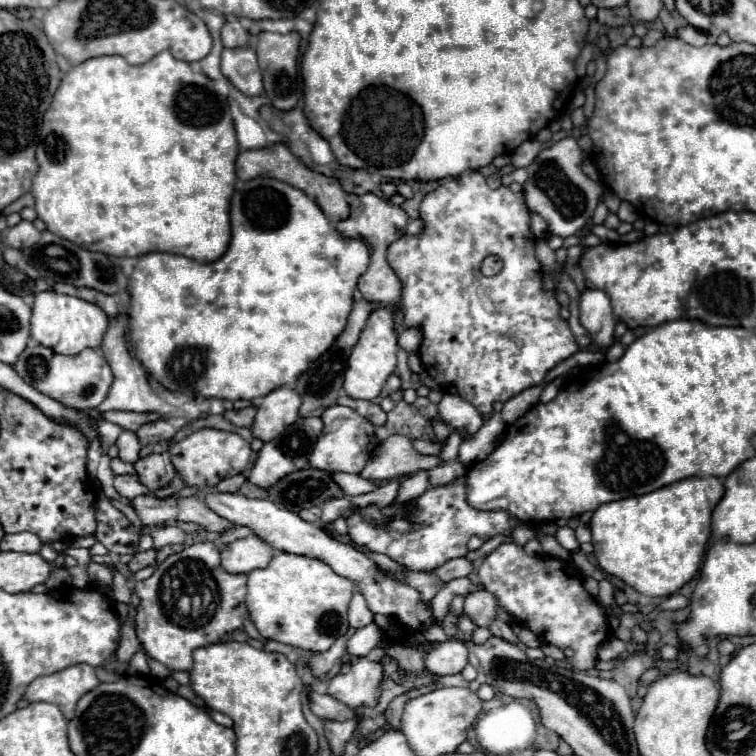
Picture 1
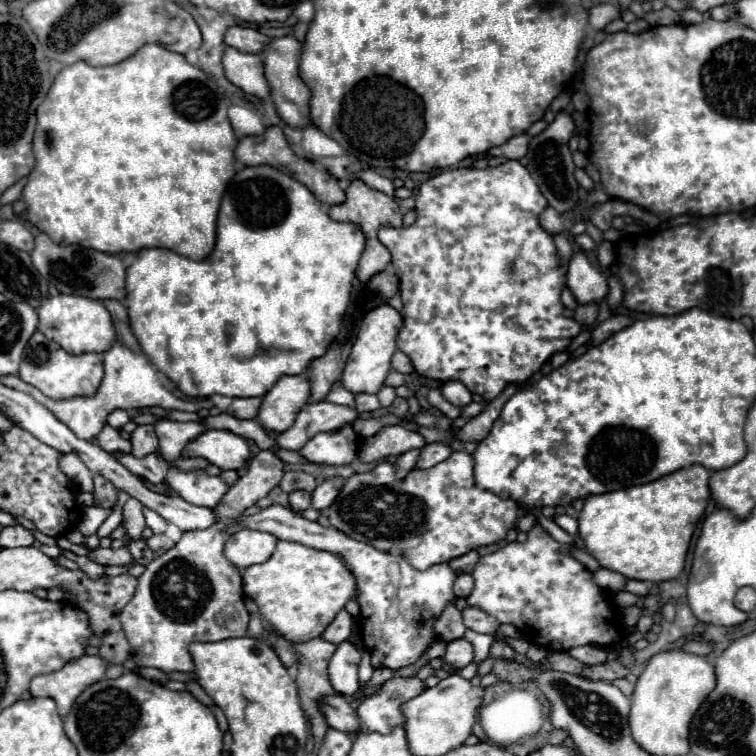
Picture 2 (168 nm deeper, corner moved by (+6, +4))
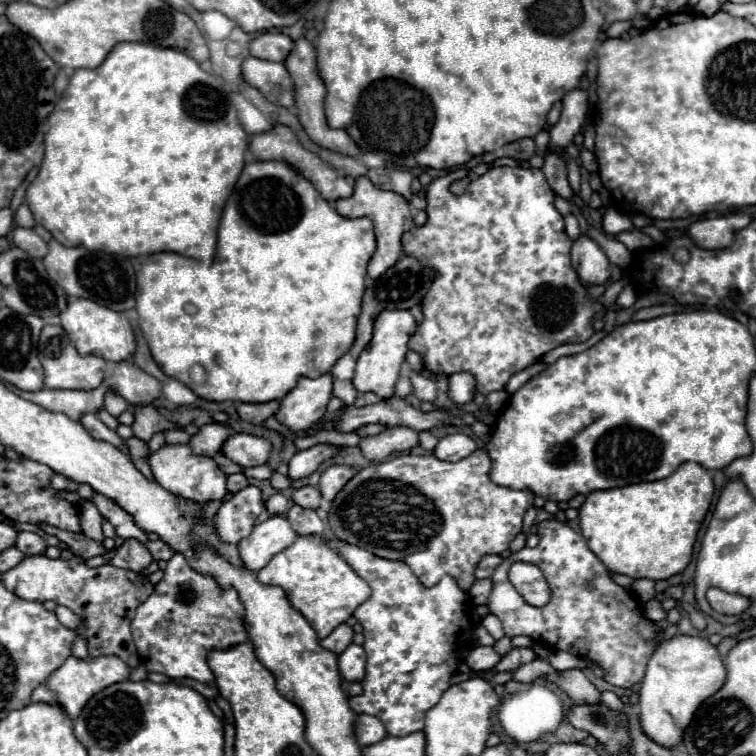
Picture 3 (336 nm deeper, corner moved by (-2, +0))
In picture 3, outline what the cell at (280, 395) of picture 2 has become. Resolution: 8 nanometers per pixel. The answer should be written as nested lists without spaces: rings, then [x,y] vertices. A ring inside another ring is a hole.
[[[330,373],[318,379],[302,377],[298,385],[280,401],[276,419],[294,433],[306,431],[324,417],[326,405],[332,397],[332,381]]]

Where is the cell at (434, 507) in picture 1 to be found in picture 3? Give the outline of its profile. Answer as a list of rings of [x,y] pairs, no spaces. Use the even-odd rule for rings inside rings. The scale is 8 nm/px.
[[[484,449],[474,451],[462,461],[450,463],[442,461],[432,453],[426,455],[400,455],[390,461],[370,465],[358,471],[344,489],[334,497],[332,509],[328,513],[328,523],[340,541],[358,545],[382,559],[404,561],[424,587],[436,585],[442,575],[456,579],[462,591],[468,591],[476,581],[474,571],[484,555],[502,553],[508,549],[510,541],[522,531],[522,517],[534,503],[532,491],[514,491],[500,487],[490,479],[492,461]],[[480,499],[484,505],[482,515],[468,515],[466,505]]]

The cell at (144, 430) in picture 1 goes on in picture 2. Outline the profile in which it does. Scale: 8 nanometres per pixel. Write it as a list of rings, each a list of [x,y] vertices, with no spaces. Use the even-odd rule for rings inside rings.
[[[162,419],[154,425],[156,437],[160,441],[162,451],[174,451],[176,449],[176,459],[180,459],[180,453],[186,443],[196,439],[202,431],[206,431],[204,425],[200,423],[180,423],[180,421],[168,421]]]

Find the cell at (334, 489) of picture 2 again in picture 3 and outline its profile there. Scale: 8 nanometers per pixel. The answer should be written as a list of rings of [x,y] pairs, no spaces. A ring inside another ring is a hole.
[[[330,465],[322,475],[320,475],[320,493],[326,501],[332,501],[336,493],[352,479],[354,469],[348,465]]]

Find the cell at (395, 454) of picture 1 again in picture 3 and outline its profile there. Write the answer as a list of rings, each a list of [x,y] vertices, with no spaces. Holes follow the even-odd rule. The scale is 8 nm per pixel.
[[[386,427],[382,433],[374,437],[364,437],[360,441],[360,451],[366,459],[378,463],[384,461],[388,455],[406,451],[418,445],[418,433],[410,427]]]

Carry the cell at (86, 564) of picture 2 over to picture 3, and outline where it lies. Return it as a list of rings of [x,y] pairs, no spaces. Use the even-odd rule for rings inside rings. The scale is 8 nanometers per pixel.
[[[136,539],[124,541],[122,547],[118,547],[116,557],[110,561],[110,565],[114,565],[114,567],[130,569],[130,571],[136,571],[136,573],[146,569],[150,563],[152,563],[150,551]]]

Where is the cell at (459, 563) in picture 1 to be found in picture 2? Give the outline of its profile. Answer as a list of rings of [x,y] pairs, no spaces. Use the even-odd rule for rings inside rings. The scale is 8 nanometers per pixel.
[[[468,551],[468,553],[452,559],[448,565],[450,565],[456,573],[472,573],[476,561],[478,561],[478,553],[476,553],[476,551]]]

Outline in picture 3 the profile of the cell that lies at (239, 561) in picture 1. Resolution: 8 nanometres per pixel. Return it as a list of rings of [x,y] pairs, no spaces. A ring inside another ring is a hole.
[[[272,515],[264,523],[256,525],[250,537],[238,543],[240,559],[250,571],[260,571],[276,553],[290,547],[296,541],[296,533],[288,519],[282,515]]]

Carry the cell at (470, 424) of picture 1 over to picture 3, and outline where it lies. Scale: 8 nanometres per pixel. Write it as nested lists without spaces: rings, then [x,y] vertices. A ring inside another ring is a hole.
[[[460,371],[460,373],[454,373],[454,375],[450,375],[450,379],[448,379],[448,385],[450,385],[450,391],[448,391],[448,395],[450,395],[450,399],[452,399],[454,403],[462,405],[462,403],[468,403],[468,401],[472,401],[472,397],[474,397],[474,391],[476,391],[476,381],[474,381],[474,377],[472,377],[470,373],[464,373],[464,371]]]

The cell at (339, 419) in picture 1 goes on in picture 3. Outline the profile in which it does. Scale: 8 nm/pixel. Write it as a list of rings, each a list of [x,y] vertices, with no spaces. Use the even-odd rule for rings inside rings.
[[[314,445],[306,451],[298,451],[290,463],[288,463],[288,477],[290,479],[302,479],[314,473],[322,461],[334,455],[334,447],[330,445]]]

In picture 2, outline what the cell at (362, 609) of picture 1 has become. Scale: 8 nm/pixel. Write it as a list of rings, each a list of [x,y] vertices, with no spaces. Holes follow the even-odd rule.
[[[342,609],[336,615],[336,619],[328,625],[328,629],[324,631],[324,639],[338,645],[338,643],[346,641],[350,637],[350,633],[352,633],[352,615],[346,609]]]

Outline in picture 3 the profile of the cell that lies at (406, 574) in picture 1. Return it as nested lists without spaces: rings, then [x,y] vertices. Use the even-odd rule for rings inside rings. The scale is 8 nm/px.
[[[326,537],[348,565],[372,587],[372,595],[354,611],[364,627],[364,651],[368,655],[362,693],[350,699],[356,713],[368,713],[384,721],[388,735],[402,737],[424,729],[424,715],[450,687],[452,673],[472,649],[472,623],[468,621],[468,595],[446,575],[434,587],[422,587],[410,567],[388,561]]]

